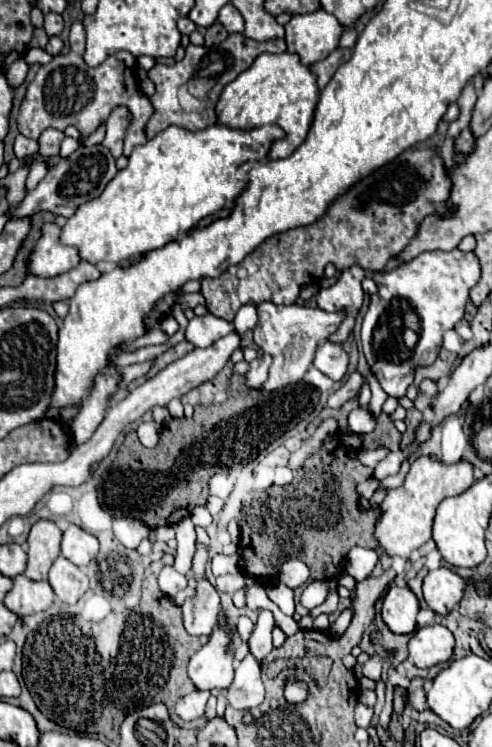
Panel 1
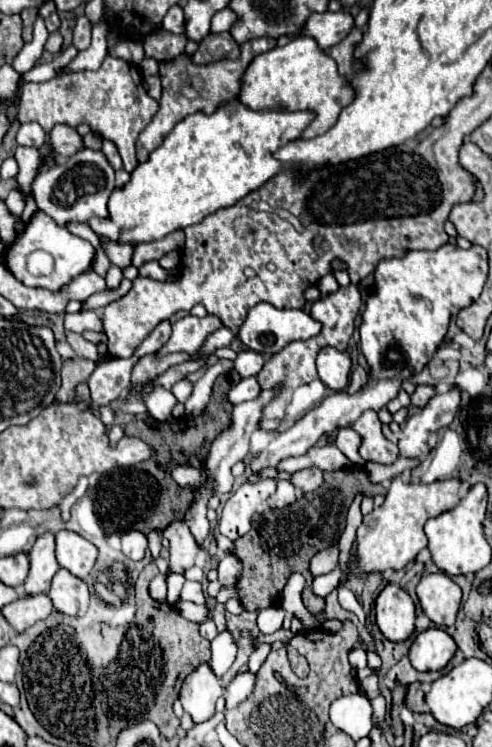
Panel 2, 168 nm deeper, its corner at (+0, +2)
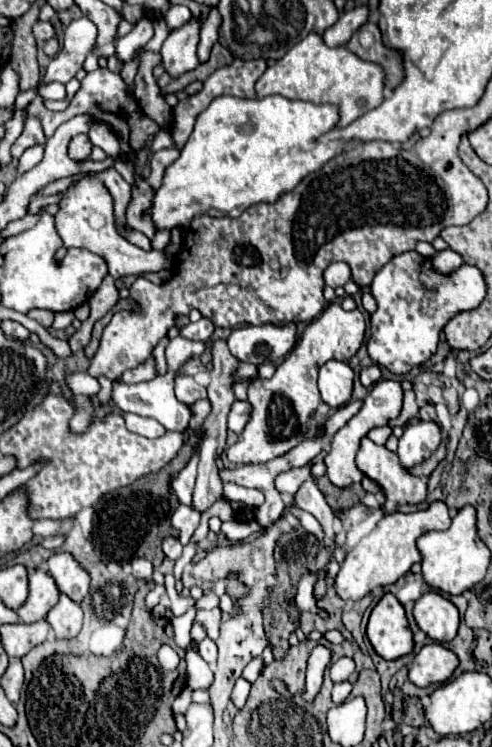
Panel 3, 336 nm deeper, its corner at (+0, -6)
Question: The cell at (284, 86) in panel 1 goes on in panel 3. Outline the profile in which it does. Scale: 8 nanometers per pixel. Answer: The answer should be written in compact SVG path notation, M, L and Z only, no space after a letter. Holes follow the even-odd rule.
M310 33L298 45L294 45L280 61L276 61L272 67L266 69L266 73L256 83L256 93L258 93L258 97L278 93L288 99L302 99L302 101L312 101L312 103L338 103L340 105L340 123L338 125L346 127L354 119L372 111L374 107L378 107L384 101L384 95L382 95L384 83L386 83L386 73L380 63L364 61L358 55L354 55L352 51L348 51L344 45L342 47L328 47L324 43L322 35Z

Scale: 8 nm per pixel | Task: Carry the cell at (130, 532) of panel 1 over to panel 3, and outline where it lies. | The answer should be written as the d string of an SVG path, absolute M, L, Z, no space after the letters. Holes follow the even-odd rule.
M140 557L140 559L134 559L132 563L132 575L136 577L136 579L140 579L140 581L148 581L150 577L152 577L152 563L148 561L148 559L144 559L144 557Z

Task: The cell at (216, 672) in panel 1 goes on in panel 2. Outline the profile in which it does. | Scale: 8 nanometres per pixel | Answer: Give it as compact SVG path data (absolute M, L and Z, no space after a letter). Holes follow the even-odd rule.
M210 663L198 665L184 681L180 691L180 703L194 723L202 723L212 717L218 697L222 697L224 685L212 671Z

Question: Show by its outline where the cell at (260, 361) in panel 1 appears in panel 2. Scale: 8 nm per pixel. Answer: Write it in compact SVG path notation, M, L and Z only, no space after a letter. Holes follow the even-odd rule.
M252 375L252 377L244 377L238 385L234 385L228 393L228 399L232 405L238 405L242 401L248 401L248 399L254 399L256 395L260 393L260 387L258 387L258 379Z

